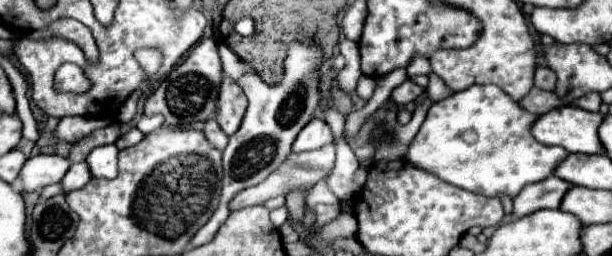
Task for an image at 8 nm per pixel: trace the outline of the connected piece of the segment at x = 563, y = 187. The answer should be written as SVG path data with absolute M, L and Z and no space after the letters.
M548 176L536 184L524 186L524 190L520 190L520 194L514 198L514 216L522 218L542 208L558 208L562 196L570 186L572 184L556 176Z

